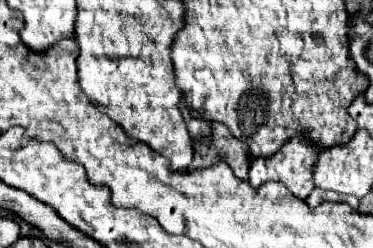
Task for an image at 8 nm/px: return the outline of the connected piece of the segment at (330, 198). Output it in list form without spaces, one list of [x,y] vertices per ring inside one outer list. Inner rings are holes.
[[[314,188],[312,192],[310,192],[310,196],[306,198],[306,202],[310,204],[310,206],[320,206],[322,202],[340,202],[340,194],[334,194],[334,192],[324,192],[324,190],[318,190],[318,188]]]

